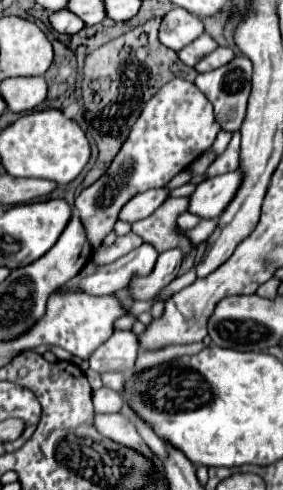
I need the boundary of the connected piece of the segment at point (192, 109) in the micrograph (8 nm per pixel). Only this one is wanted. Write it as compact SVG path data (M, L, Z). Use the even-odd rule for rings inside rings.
M174 79L160 87L158 93L144 105L138 121L130 129L126 143L108 171L76 197L76 213L82 219L92 249L96 251L104 237L112 231L126 201L130 201L136 193L164 187L174 175L184 171L206 151L206 147L214 143L218 131L220 125L214 119L212 103L202 91L198 91L198 87L194 87L194 83Z

